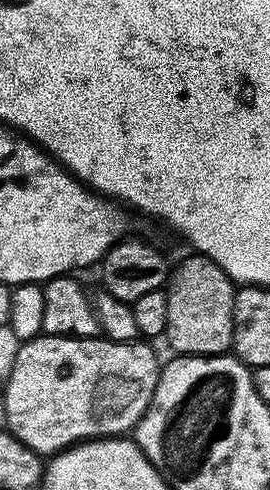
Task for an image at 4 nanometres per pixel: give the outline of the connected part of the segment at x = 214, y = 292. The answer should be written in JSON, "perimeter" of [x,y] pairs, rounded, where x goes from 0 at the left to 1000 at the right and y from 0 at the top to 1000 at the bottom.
{"perimeter":[[[722,514],[637,549],[615,584],[622,643],[611,698],[670,727],[800,729],[856,708],[874,582],[785,527]]]}

